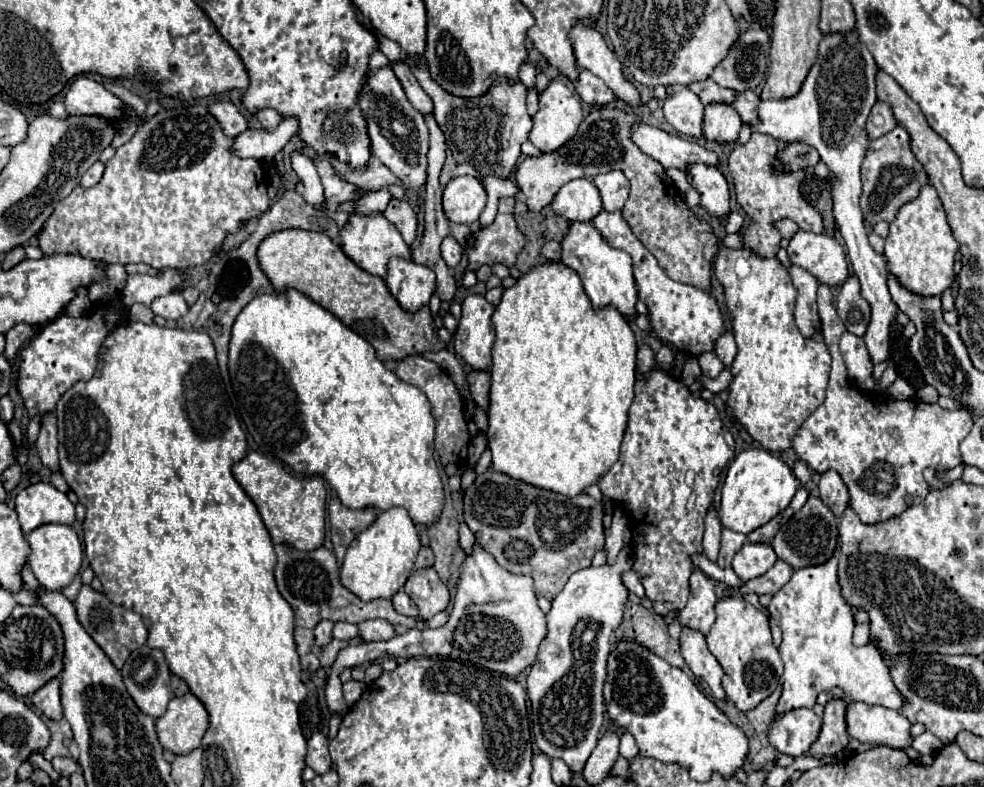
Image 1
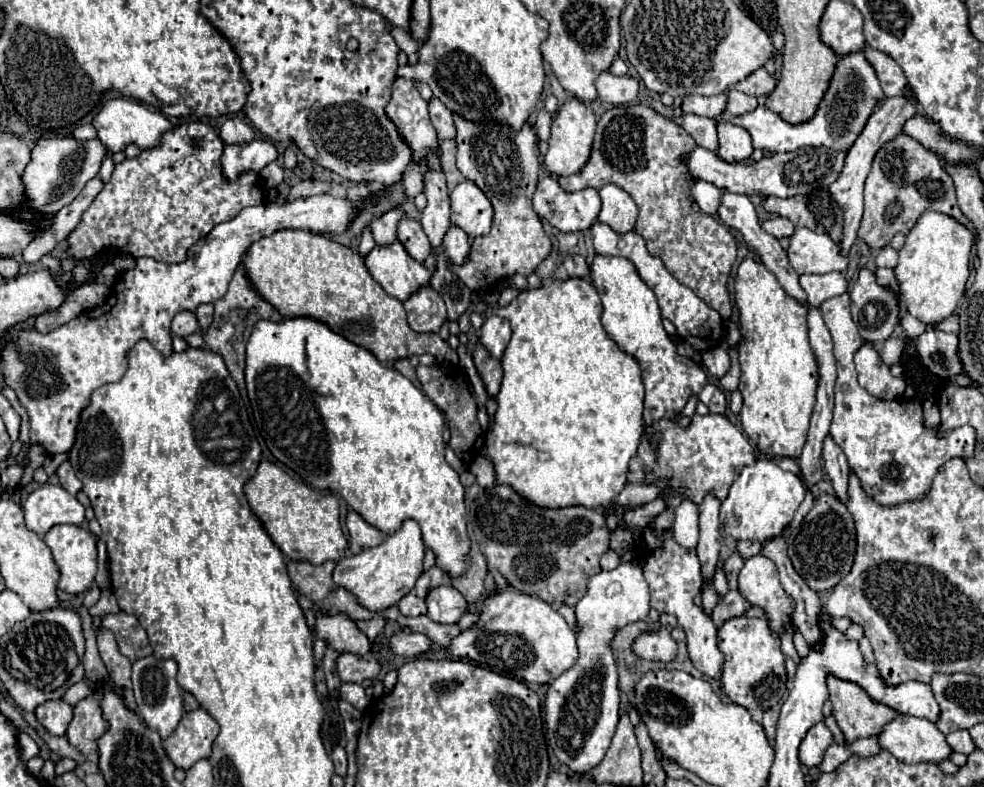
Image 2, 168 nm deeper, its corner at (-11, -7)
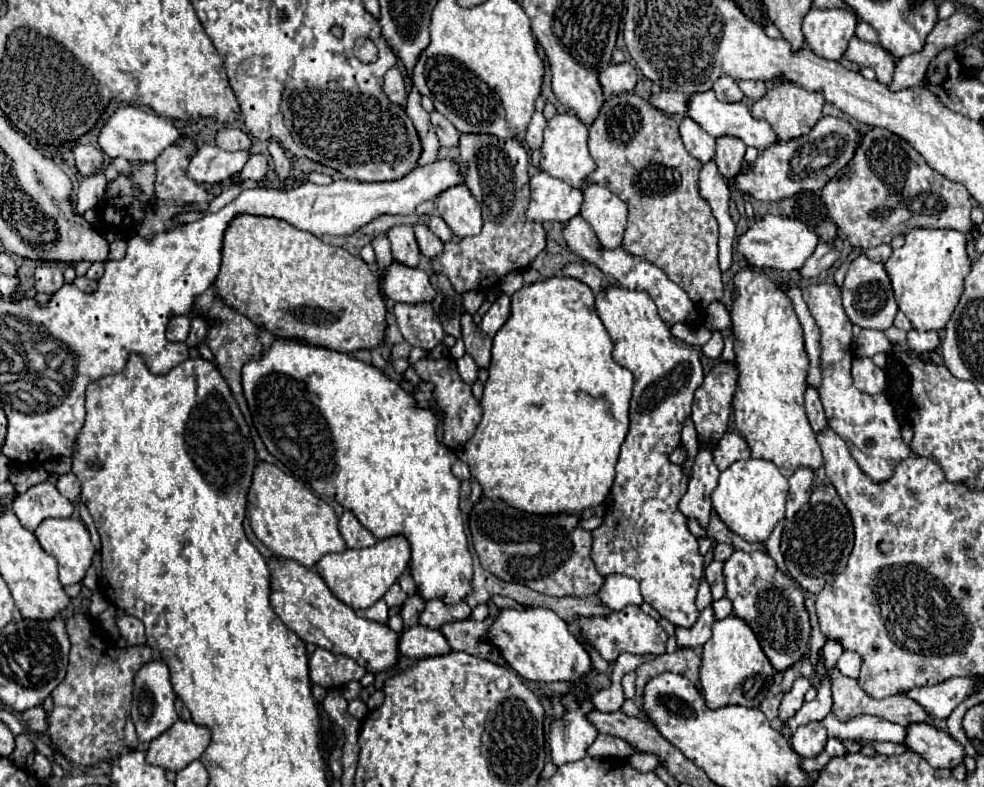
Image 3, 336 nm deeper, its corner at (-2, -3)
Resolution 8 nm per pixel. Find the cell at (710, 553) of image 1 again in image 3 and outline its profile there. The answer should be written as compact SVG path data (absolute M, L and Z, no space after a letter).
M703 579L701 581L701 585L699 585L699 593L697 593L697 599L695 599L695 605L697 605L697 609L699 611L703 611L705 607L709 607L711 605L711 589L709 589L709 583Z

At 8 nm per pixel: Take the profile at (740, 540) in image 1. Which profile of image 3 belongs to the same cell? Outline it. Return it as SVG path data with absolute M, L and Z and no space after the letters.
M713 561L709 563L709 567L705 569L705 579L711 585L711 593L713 599L721 599L725 595L725 577L723 577L723 563L721 561Z

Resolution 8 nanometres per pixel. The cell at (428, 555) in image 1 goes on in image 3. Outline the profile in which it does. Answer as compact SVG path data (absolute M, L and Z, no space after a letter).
M419 593L411 595L411 597L405 601L405 605L403 605L403 609L401 609L401 619L403 619L405 629L409 629L409 627L413 627L413 625L419 623L419 615L421 615L423 607L425 607L425 601L421 599Z

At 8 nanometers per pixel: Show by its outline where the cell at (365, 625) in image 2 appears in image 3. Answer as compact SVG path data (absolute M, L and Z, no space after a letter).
M379 599L375 605L357 611L357 615L365 617L365 619L371 619L371 621L377 621L377 623L385 623L387 621L387 609L389 609L387 603L383 599Z

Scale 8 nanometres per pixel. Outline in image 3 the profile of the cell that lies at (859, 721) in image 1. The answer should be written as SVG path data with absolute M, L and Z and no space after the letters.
M913 723L907 727L905 745L919 753L935 769L953 769L963 763L965 749L949 733L927 723Z

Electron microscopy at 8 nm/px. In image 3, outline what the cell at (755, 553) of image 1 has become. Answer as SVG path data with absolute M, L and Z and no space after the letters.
M735 551L723 565L727 599L733 603L733 615L743 619L757 635L763 653L775 671L785 671L797 665L809 649L811 625L805 609L803 589L785 575L771 555L765 551Z

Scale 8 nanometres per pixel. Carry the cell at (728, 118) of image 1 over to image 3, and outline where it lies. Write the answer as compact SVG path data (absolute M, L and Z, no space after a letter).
M721 137L717 139L717 153L715 153L715 163L725 179L733 179L741 173L743 167L743 157L745 157L747 145L741 143L741 139L733 137Z

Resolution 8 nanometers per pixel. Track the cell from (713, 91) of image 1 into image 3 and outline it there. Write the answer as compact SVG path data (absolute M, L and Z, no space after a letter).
M659 91L659 93L651 93L649 103L653 107L657 107L663 113L687 113L687 95L677 93L677 91Z

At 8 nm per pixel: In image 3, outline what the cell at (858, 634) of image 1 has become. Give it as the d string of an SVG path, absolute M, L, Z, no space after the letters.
M845 651L837 663L837 669L845 675L845 677L851 677L851 679L857 679L859 677L859 667L861 667L861 657L853 651Z

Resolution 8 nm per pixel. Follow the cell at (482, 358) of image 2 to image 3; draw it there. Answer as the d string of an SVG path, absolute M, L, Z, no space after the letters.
M463 313L461 327L463 327L465 351L475 359L475 363L479 367L489 367L489 361L491 361L491 337L485 335L485 331L479 325L473 323L469 313Z

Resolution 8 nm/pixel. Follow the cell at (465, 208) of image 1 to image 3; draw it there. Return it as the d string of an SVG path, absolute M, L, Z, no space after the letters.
M465 185L451 187L435 199L435 213L443 217L451 233L459 239L481 231L481 209Z

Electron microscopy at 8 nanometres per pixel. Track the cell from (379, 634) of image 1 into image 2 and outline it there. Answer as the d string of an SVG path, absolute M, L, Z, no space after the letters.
M394 633L392 637L388 637L388 647L394 655L402 655L402 657L414 657L414 655L422 655L428 647L430 647L430 639L424 637L422 633Z

